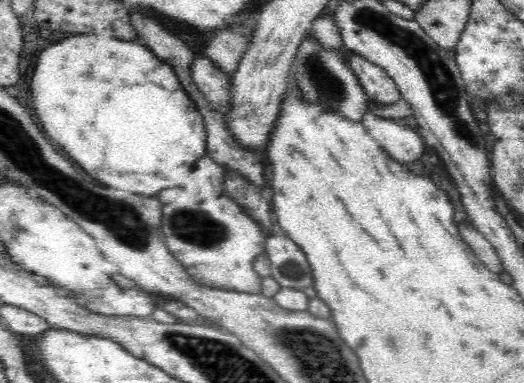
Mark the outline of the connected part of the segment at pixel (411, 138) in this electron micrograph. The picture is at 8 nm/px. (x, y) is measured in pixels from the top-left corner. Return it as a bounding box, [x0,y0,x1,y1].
[362,110,426,165]

